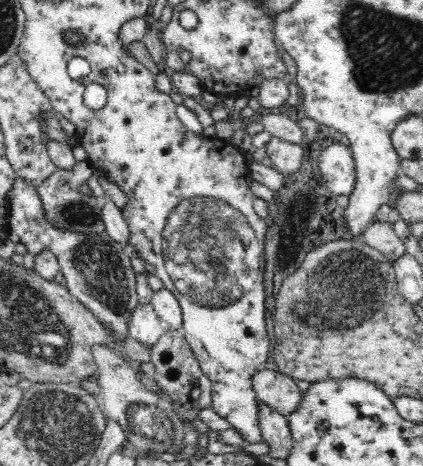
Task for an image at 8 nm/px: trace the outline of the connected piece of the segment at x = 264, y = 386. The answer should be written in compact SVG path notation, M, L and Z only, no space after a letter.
M265 369L255 372L252 383L257 399L275 411L289 417L299 410L303 391L289 375Z

